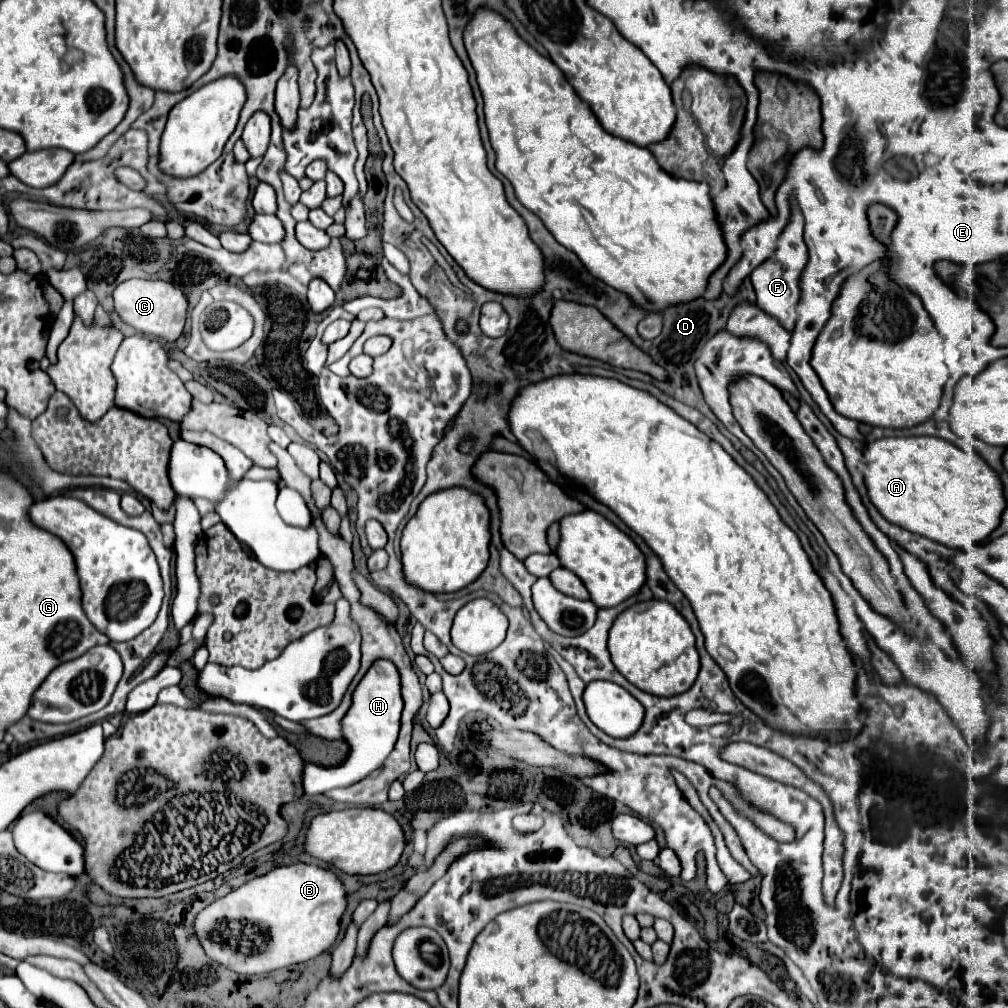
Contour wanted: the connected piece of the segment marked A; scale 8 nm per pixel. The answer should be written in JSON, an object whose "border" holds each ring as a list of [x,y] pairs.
{"border":[[[908,436],[908,438],[882,438],[866,446],[864,452],[868,466],[862,468],[864,482],[870,492],[872,504],[902,528],[912,528],[916,534],[932,538],[948,548],[968,548],[988,538],[1000,524],[1006,508],[1006,498],[998,474],[976,452],[966,452],[948,440],[936,436]]]}

